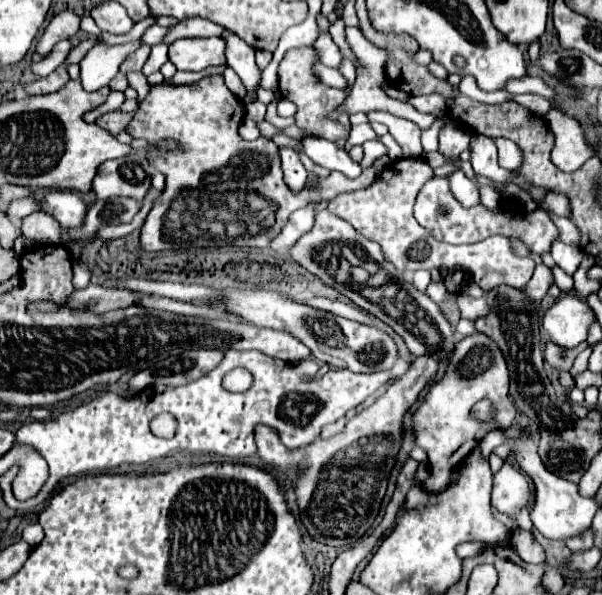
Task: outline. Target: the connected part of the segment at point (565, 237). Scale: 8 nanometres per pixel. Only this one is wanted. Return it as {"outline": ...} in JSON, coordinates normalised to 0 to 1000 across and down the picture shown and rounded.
{"outline":[[[914,356],[914,363],[920,366],[920,376],[927,380],[927,387],[930,387],[930,393],[934,393],[930,403],[934,403],[937,410],[963,413],[963,387],[953,380],[953,373],[944,370],[944,366],[930,366],[930,363],[924,363],[924,360],[917,360],[917,356]]]}

